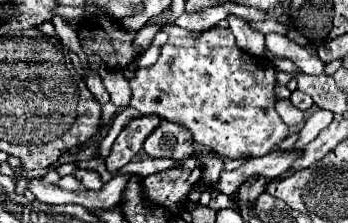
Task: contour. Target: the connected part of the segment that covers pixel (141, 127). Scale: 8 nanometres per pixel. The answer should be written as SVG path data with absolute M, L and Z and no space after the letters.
M139 117L139 119L133 119L123 131L121 135L117 137L109 157L105 159L105 165L107 165L107 171L109 173L115 173L119 171L123 165L127 165L137 153L139 149L143 147L143 141L153 133L153 129L157 129L161 123L159 117Z

